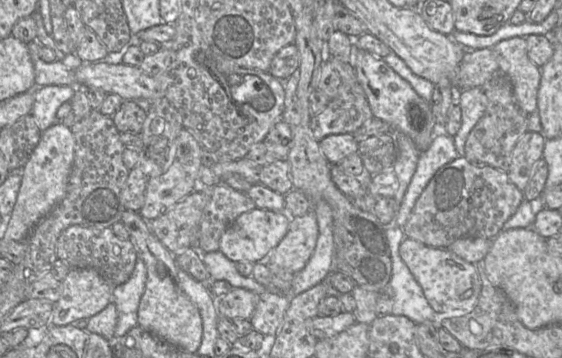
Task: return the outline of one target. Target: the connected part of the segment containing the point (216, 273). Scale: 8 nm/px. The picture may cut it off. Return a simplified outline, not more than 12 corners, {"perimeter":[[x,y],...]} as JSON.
{"perimeter":[[220,250],[203,262],[213,281],[256,294],[268,290],[253,277],[242,276],[236,263]]}

